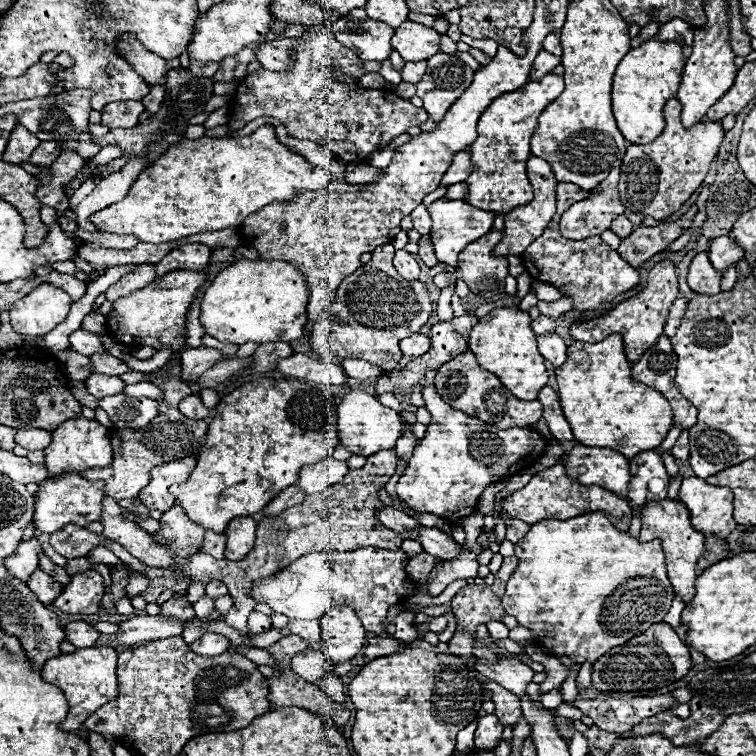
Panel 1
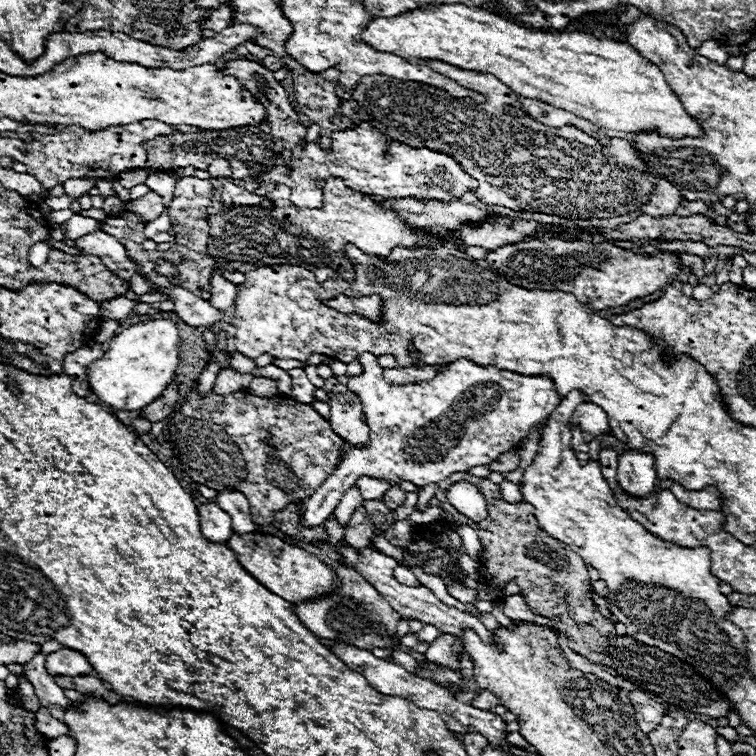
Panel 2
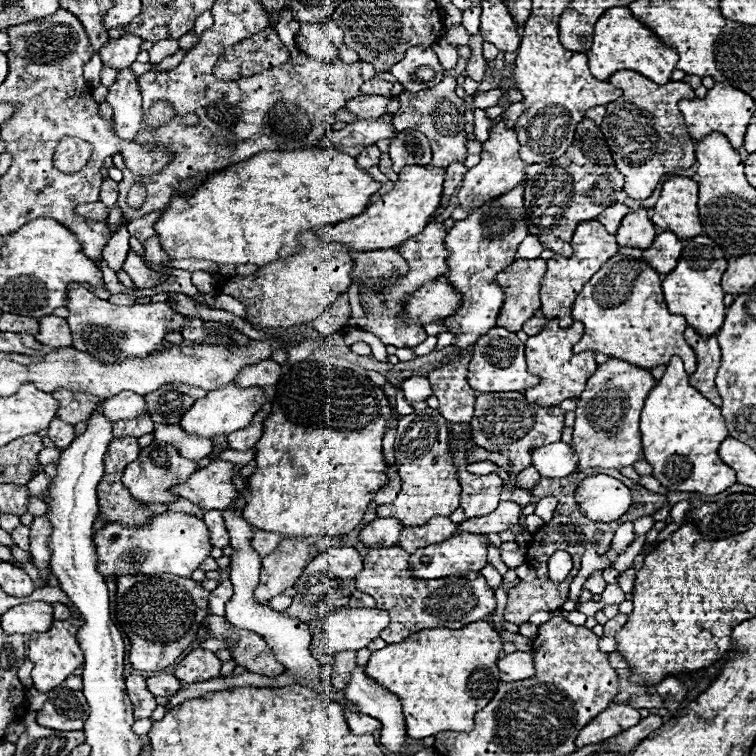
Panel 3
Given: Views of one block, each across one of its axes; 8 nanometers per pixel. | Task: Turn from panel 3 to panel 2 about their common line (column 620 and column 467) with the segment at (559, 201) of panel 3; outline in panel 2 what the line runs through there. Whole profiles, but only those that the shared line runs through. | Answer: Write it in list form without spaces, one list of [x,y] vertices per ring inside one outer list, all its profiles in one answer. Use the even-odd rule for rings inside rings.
[[[362,122],[360,126],[344,132],[332,132],[330,148],[320,148],[318,142],[302,142],[298,146],[297,166],[274,166],[270,172],[264,174],[264,182],[285,184],[292,189],[298,178],[310,178],[310,180],[326,180],[330,176],[342,178],[348,188],[364,192],[364,194],[376,194],[382,198],[436,198],[442,202],[458,200],[466,192],[472,192],[478,182],[470,178],[466,172],[462,172],[460,164],[448,156],[440,154],[428,148],[412,148],[404,146],[400,142],[390,144],[390,158],[384,158],[386,152],[386,138],[378,134],[368,122]],[[442,190],[450,192],[450,196],[442,196]]]

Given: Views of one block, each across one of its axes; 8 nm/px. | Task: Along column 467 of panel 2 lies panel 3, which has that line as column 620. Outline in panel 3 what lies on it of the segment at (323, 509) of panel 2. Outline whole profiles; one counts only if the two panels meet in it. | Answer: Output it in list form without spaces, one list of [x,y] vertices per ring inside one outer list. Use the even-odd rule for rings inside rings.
[[[610,358],[606,364],[598,366],[598,370],[586,382],[586,390],[576,400],[578,406],[576,406],[572,448],[580,458],[578,468],[576,468],[578,472],[584,472],[588,468],[616,468],[616,470],[622,470],[626,466],[632,466],[638,460],[644,460],[638,420],[640,420],[640,410],[644,406],[644,400],[648,398],[648,394],[654,386],[656,386],[656,380],[652,378],[650,370],[638,370],[638,366],[630,366],[628,362],[622,362],[618,358]]]

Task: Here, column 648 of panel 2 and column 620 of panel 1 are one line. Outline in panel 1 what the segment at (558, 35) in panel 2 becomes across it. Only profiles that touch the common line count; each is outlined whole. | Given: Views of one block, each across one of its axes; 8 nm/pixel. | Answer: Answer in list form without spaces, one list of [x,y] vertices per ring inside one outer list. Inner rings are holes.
[[[656,38],[644,42],[638,48],[632,48],[616,68],[614,88],[612,88],[612,106],[620,132],[632,144],[650,144],[658,138],[666,126],[664,106],[678,92],[682,70],[684,70],[682,46],[674,42],[660,42]]]

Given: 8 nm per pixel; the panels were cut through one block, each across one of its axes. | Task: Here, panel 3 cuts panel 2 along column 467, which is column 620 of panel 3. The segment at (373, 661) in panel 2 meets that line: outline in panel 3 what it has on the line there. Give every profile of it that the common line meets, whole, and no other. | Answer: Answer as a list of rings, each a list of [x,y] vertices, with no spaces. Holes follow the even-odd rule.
[[[612,704],[598,716],[594,716],[578,734],[576,738],[576,748],[584,748],[588,744],[596,744],[602,740],[608,740],[630,726],[638,724],[640,714],[636,708],[628,704]]]

